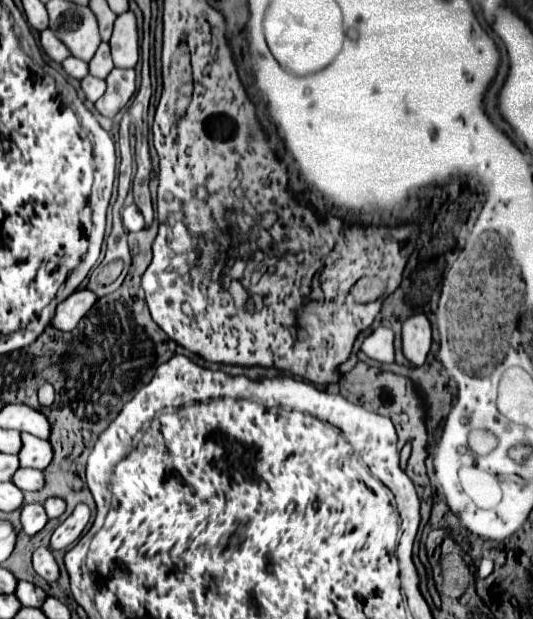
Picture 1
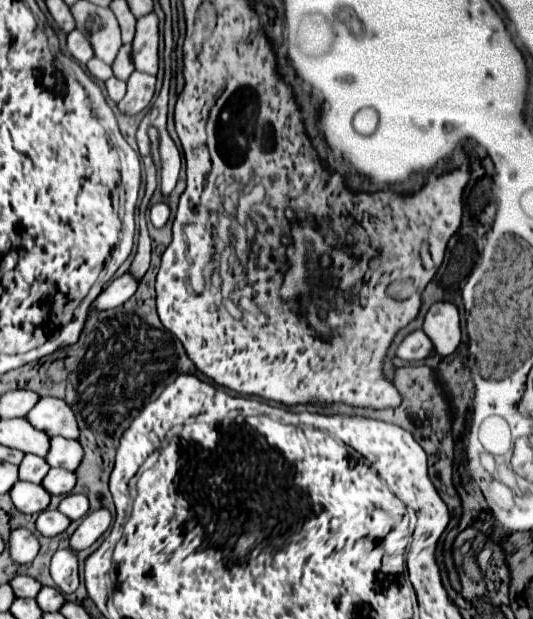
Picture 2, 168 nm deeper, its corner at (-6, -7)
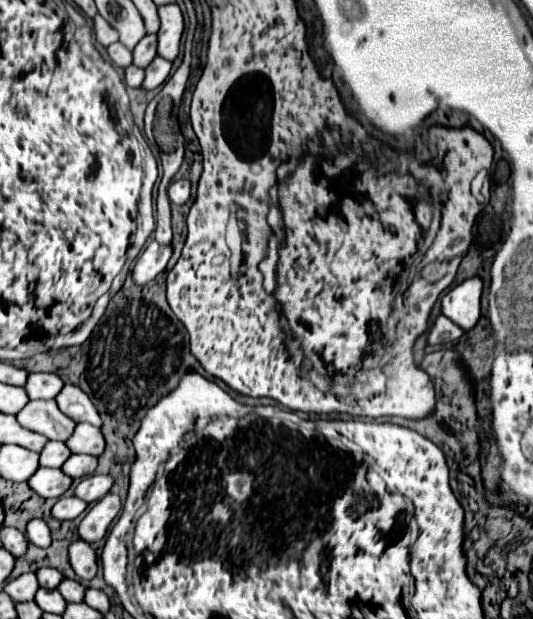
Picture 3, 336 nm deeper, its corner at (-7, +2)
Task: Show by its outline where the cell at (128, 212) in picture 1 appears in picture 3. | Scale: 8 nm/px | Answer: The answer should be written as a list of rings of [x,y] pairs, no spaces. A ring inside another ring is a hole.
[[[176,181],[168,189],[168,197],[174,205],[184,205],[190,197],[190,181]]]

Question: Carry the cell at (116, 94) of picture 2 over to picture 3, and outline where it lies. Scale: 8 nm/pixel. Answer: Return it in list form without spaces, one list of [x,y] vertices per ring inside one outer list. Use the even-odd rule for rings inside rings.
[[[128,65],[128,67],[124,69],[124,83],[126,83],[128,87],[140,87],[142,79],[144,79],[144,69],[140,69],[140,67],[136,67],[136,65]]]

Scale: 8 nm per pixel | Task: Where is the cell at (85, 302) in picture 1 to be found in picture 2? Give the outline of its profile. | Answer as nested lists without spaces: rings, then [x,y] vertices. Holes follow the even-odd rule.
[[[123,274],[119,278],[113,278],[111,284],[99,294],[99,298],[95,300],[93,308],[117,308],[119,304],[125,304],[139,288],[139,280],[133,276],[133,274]]]

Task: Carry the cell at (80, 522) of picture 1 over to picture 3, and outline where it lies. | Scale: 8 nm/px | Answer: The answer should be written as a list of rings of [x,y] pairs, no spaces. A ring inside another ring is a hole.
[[[114,493],[104,495],[80,521],[80,525],[78,525],[80,539],[84,539],[86,543],[100,541],[106,535],[114,517],[120,513],[120,509],[122,509],[122,503],[120,503],[118,495],[114,495]]]

